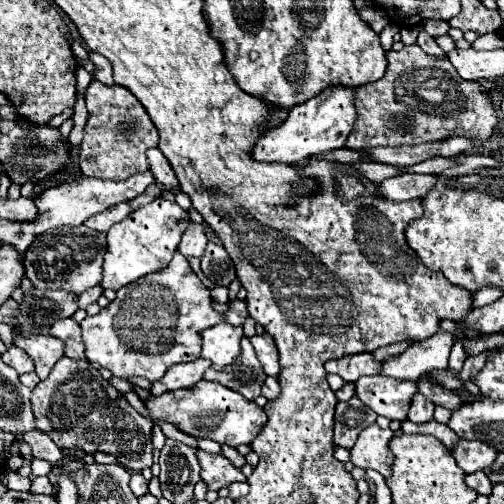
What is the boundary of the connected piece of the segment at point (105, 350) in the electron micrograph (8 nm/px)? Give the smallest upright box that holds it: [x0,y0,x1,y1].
[81,252,225,382]

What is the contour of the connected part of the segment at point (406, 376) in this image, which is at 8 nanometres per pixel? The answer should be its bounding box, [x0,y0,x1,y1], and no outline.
[381,332,453,380]

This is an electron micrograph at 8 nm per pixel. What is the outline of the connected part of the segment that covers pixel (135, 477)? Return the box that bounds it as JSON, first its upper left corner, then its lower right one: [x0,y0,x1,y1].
[129,472,149,496]

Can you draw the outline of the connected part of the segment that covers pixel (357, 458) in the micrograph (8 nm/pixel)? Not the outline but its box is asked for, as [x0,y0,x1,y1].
[351,424,393,478]

